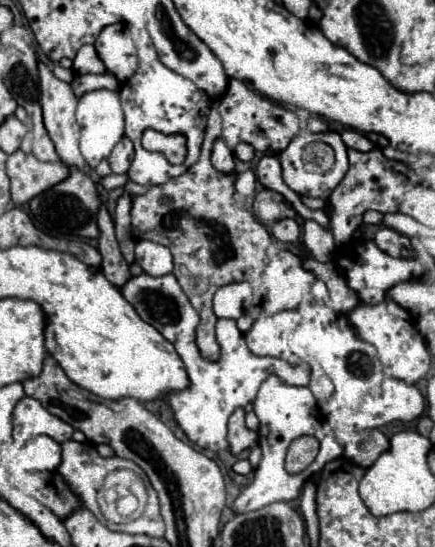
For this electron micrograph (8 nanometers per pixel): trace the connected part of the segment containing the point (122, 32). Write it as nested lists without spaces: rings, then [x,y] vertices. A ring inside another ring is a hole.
[[[111,24],[103,28],[95,40],[95,50],[107,72],[119,82],[125,82],[137,70],[137,50],[129,30],[125,30],[123,24]]]

